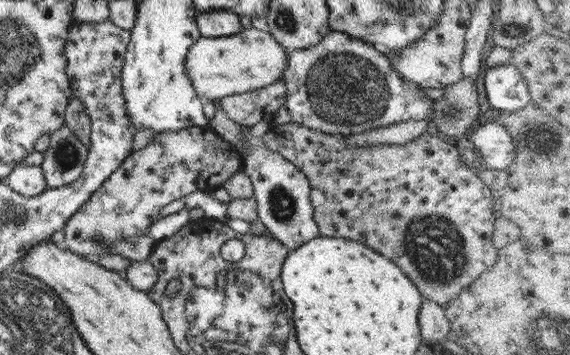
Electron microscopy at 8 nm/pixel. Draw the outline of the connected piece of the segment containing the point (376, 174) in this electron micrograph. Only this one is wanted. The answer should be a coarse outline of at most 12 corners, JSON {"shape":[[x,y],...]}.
{"shape":[[443,137],[260,141],[319,236],[445,305],[495,263],[496,195]]}

